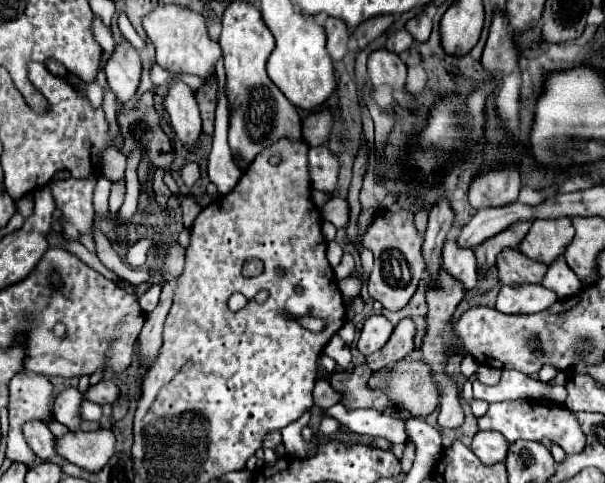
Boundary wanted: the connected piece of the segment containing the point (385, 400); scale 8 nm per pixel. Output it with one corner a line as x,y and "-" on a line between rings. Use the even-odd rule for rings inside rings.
359,364
351,371
334,372
329,378
329,384
335,392
341,394
341,404
347,410
357,408
373,408
383,412
393,406
393,400
381,388
369,388
369,378
373,370
367,364

